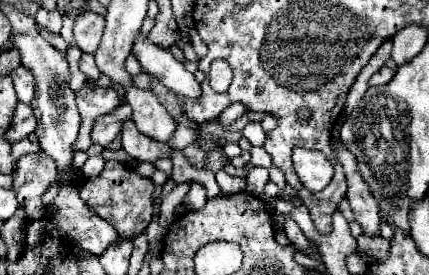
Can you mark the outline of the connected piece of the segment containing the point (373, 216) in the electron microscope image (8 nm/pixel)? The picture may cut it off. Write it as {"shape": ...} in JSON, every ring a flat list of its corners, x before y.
{"shape":[[342,144,336,148,336,156,344,168,346,180,348,180,348,192,346,198,354,210,356,222,364,228,364,234,376,236,378,234,378,224,380,224,380,208,376,198,370,192,370,186,362,180,358,172,358,162,354,160,354,154,346,150]]}

